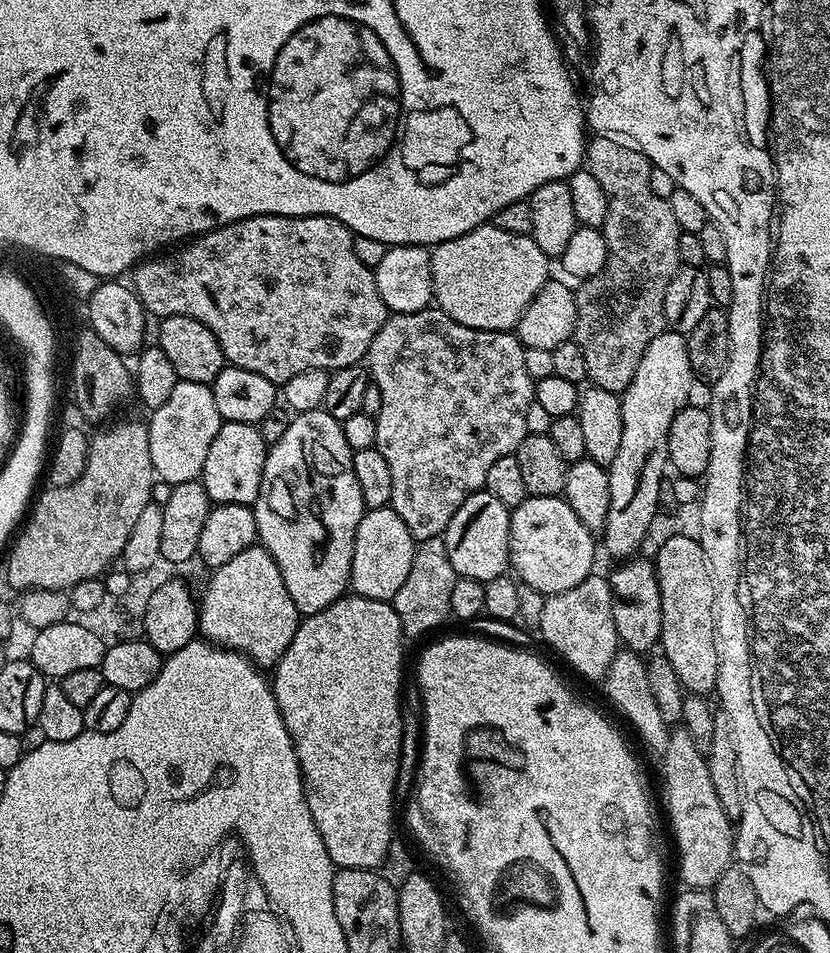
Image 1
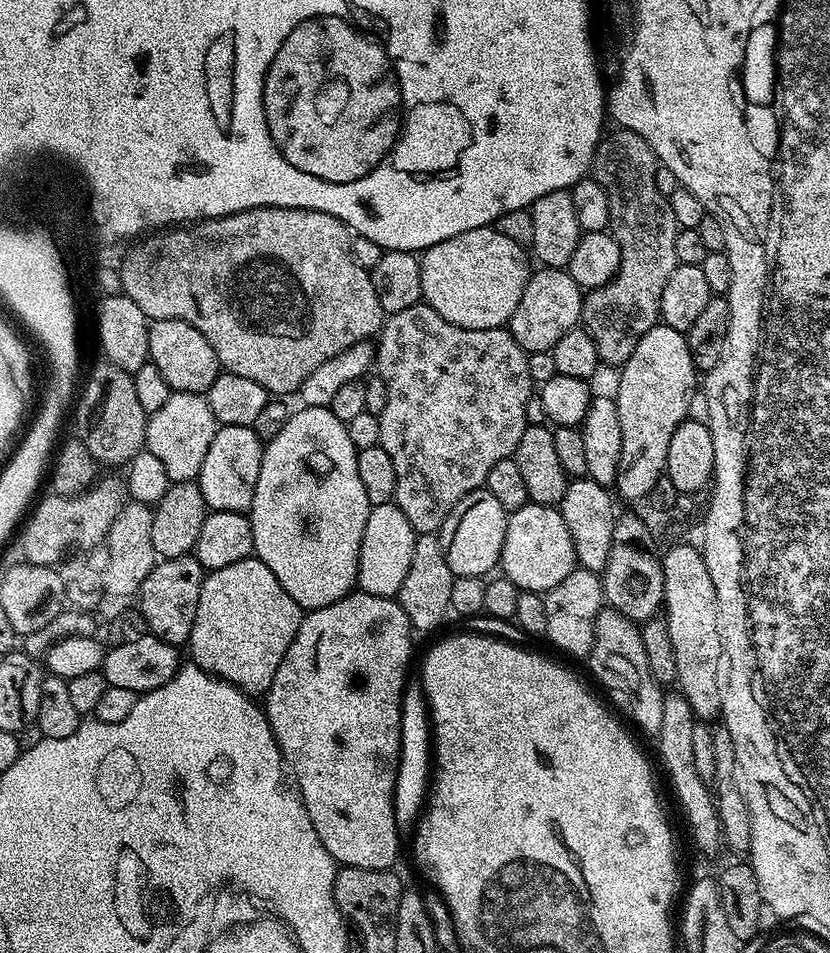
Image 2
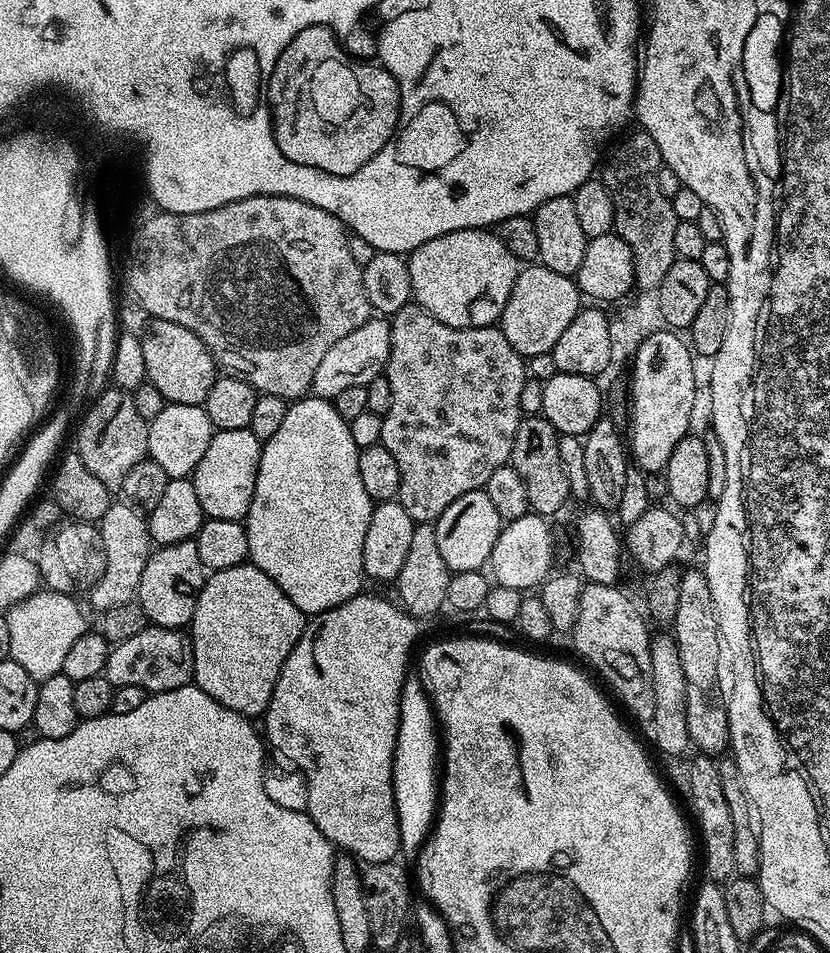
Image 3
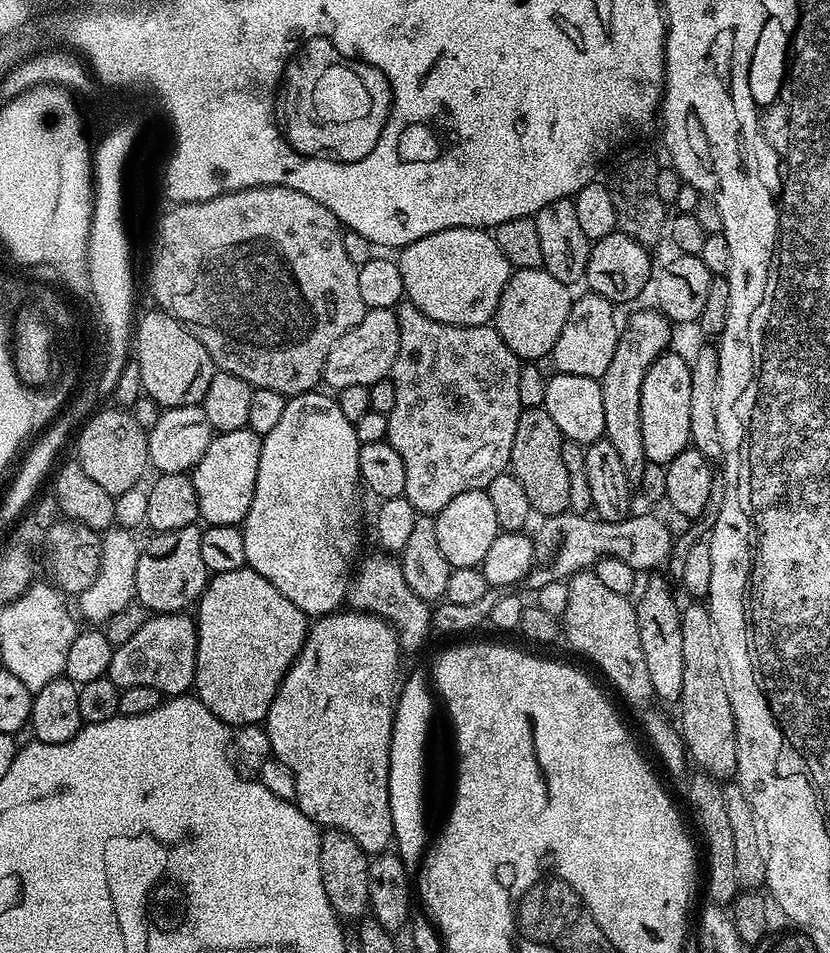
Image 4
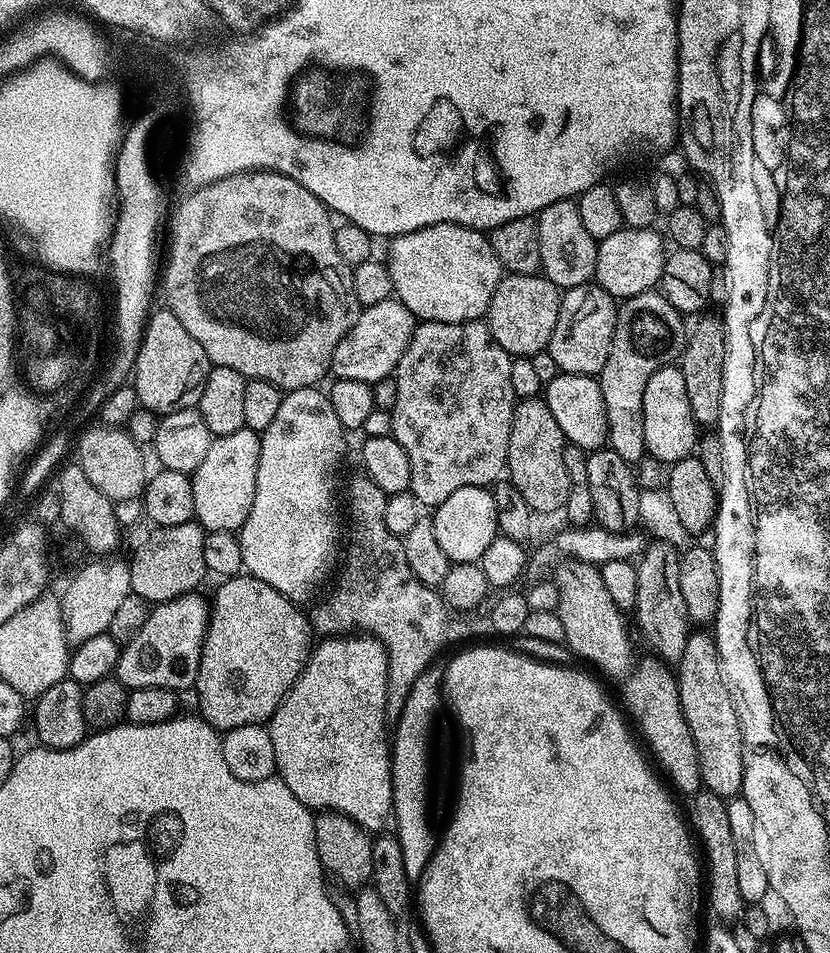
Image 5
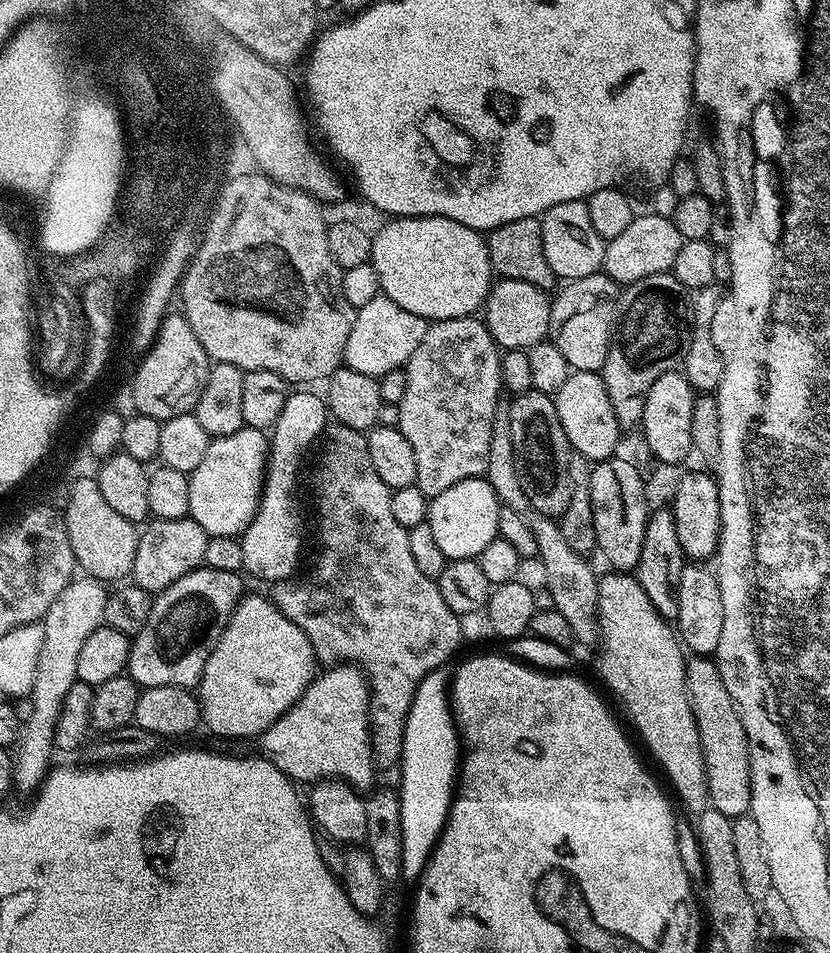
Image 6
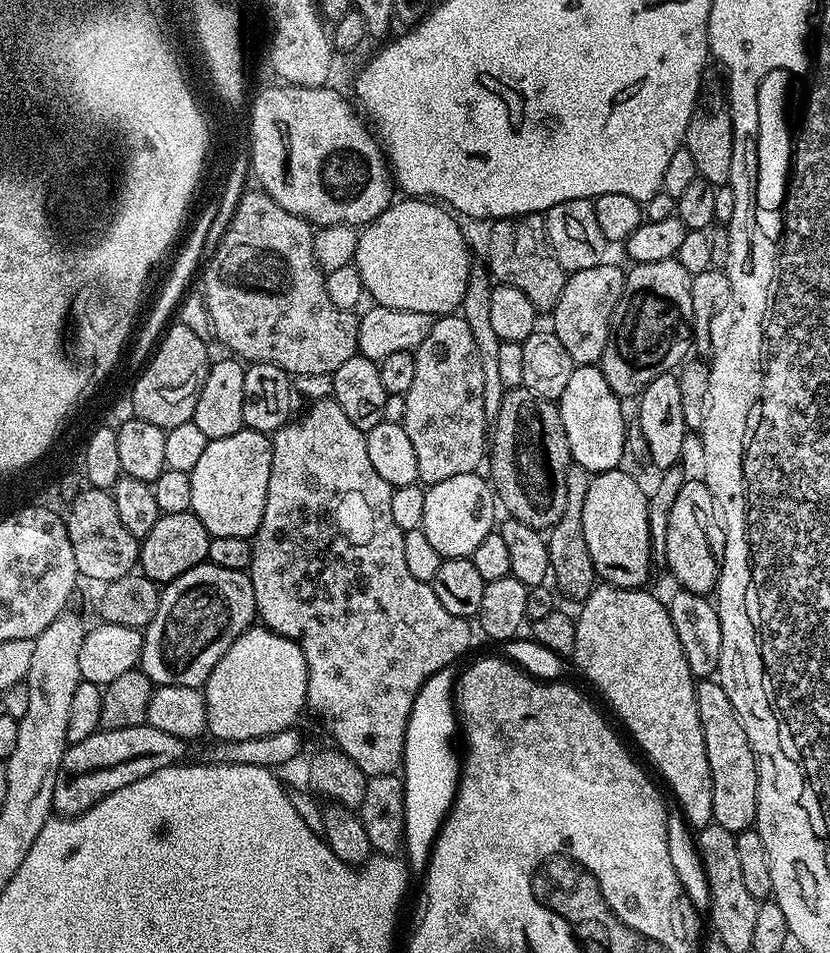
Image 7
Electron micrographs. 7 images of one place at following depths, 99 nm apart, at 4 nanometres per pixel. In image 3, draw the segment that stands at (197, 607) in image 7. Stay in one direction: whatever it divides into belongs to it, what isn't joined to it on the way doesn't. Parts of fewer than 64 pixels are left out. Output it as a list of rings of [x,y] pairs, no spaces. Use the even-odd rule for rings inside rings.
[[[147,626],[109,651],[106,675],[114,686],[142,686],[148,694],[180,688],[192,680],[192,641],[183,631]]]

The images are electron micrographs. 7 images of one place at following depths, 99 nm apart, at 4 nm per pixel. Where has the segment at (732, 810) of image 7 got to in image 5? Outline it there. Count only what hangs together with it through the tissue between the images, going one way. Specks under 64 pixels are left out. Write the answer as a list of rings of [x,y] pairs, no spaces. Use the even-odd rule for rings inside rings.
[[[704,630],[693,631],[688,637],[686,650],[682,650],[682,658],[678,662],[678,683],[682,714],[698,750],[701,785],[721,796],[725,802],[739,797],[744,790],[742,730],[730,690],[726,690],[715,639],[709,633],[707,636]]]

